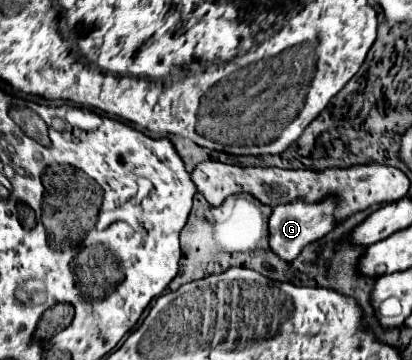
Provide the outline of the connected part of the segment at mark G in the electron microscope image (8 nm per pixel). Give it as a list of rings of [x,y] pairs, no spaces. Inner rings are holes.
[[[288,203],[286,207],[272,209],[272,215],[268,219],[270,249],[286,263],[294,261],[308,243],[322,239],[336,227],[336,223],[330,223],[330,211],[334,211],[332,203]]]

